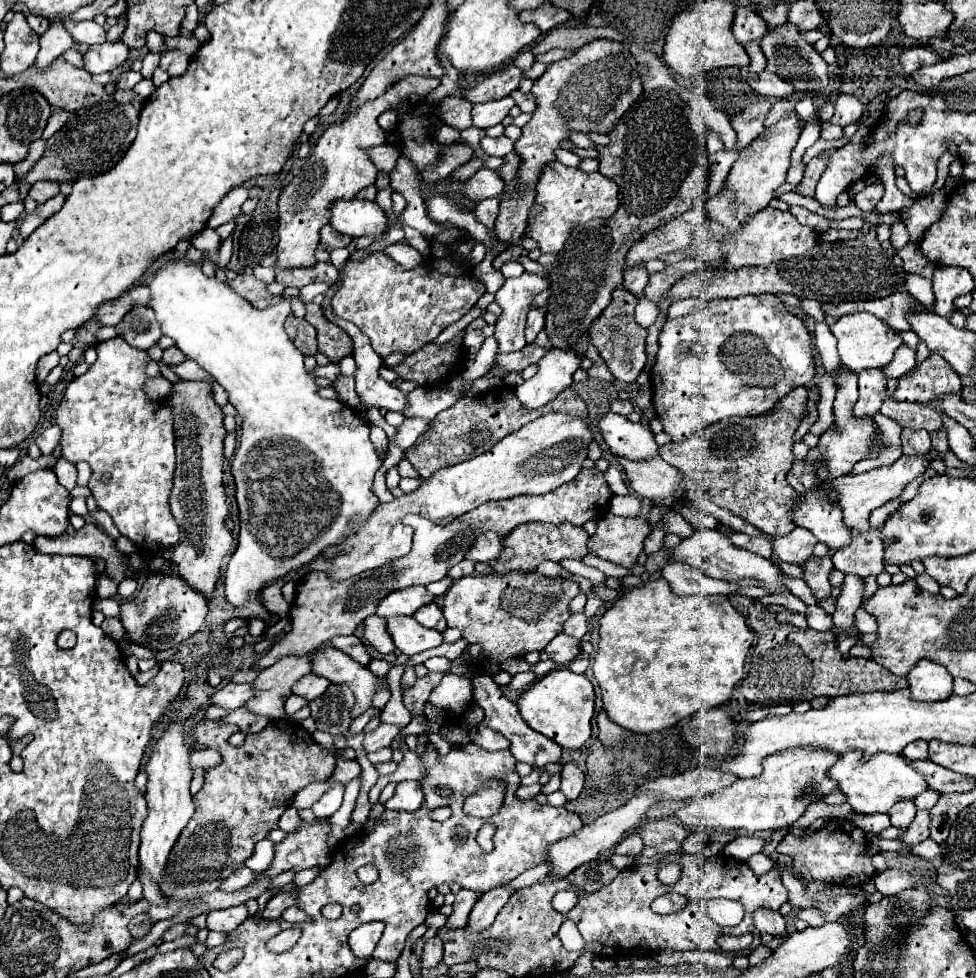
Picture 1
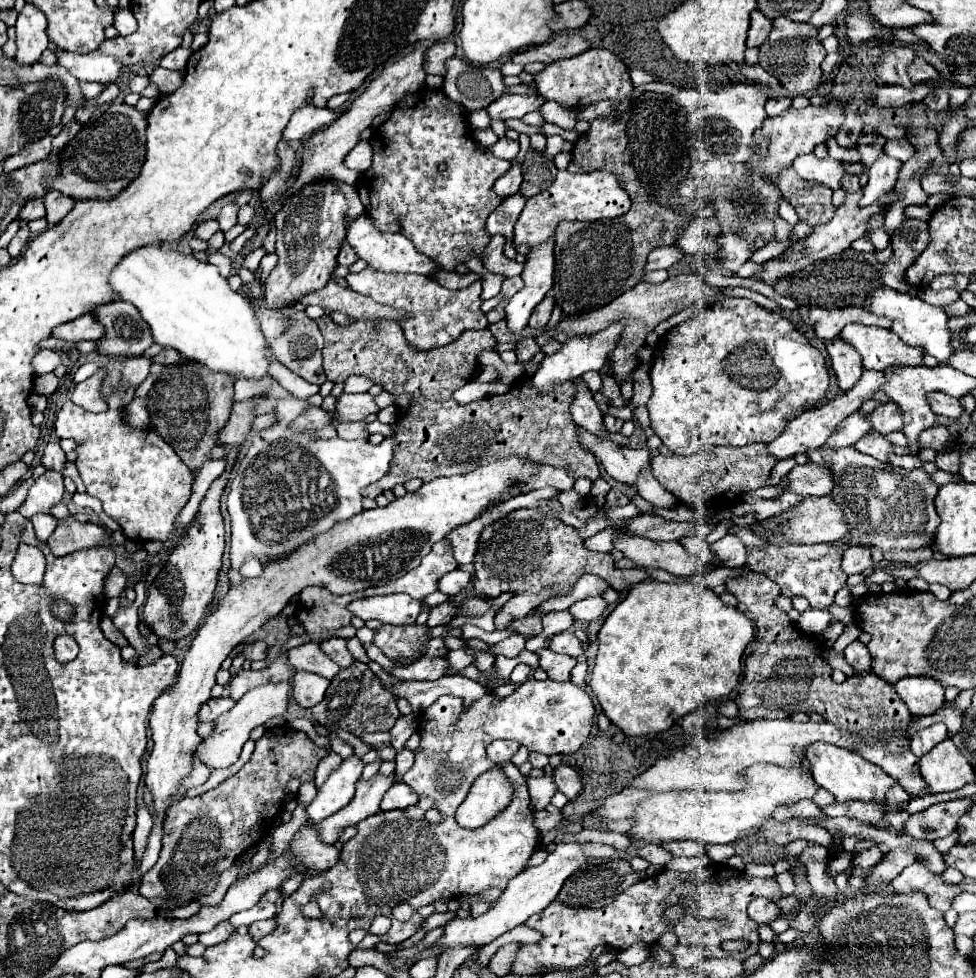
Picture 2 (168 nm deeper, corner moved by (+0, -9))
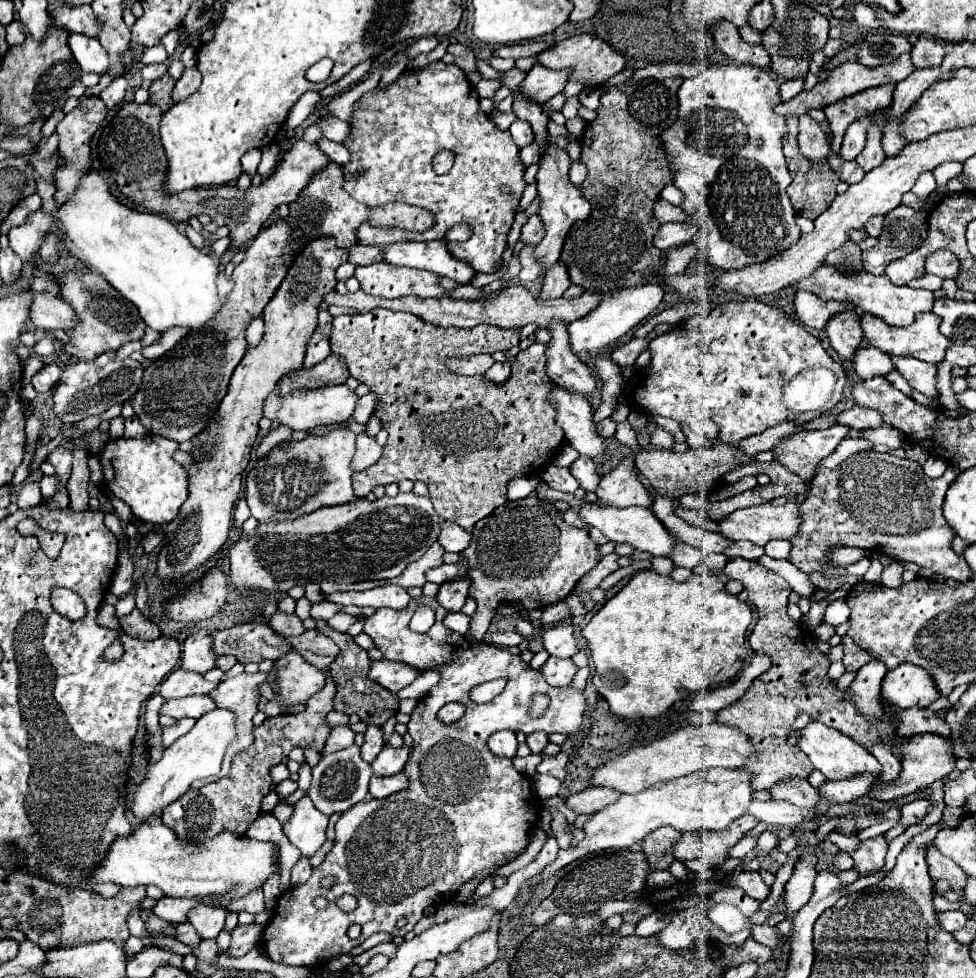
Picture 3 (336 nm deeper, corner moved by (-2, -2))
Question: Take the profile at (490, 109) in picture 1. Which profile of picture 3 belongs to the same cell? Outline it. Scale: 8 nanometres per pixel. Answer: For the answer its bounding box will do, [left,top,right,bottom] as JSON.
[512,63,568,103]

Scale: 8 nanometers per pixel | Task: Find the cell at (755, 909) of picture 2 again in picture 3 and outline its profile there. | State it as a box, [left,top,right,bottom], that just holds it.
[726,871,770,901]

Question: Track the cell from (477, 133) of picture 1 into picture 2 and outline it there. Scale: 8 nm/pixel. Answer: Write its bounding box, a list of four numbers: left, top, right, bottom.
[470,110,490,128]

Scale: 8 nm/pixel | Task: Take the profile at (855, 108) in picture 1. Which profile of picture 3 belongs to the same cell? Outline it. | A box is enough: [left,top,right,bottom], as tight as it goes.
[840,121,866,159]

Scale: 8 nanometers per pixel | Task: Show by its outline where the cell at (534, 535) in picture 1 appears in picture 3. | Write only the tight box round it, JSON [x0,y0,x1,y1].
[462,495,602,643]

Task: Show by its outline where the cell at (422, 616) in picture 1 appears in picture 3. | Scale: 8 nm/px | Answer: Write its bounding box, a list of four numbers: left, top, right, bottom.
[436,577,468,613]

